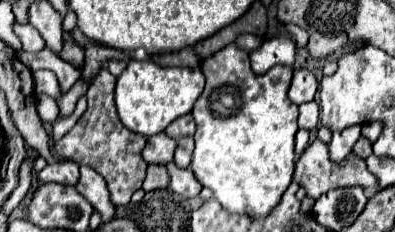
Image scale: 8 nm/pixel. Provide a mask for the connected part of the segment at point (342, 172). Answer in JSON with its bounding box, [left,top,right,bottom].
[295,140,377,198]

